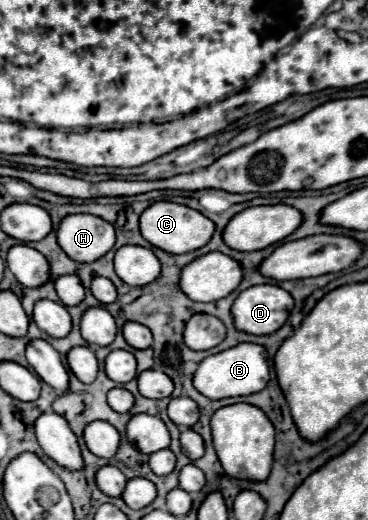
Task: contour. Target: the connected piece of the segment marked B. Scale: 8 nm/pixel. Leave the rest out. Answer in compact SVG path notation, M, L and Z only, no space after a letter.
M236 344L224 352L204 358L194 372L194 388L210 400L220 400L228 396L248 396L260 392L270 380L268 352L260 344Z

